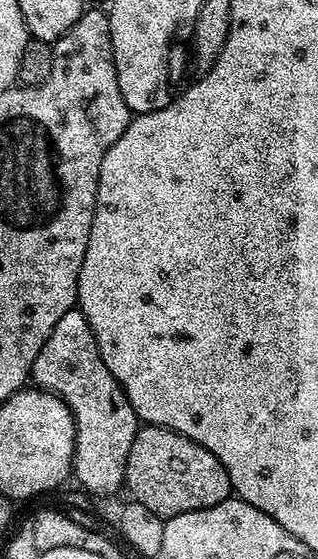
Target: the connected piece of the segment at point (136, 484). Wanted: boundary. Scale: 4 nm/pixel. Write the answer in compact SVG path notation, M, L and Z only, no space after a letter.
M144 424L129 447L125 489L134 500L164 519L189 511L208 509L228 500L233 490L225 467L205 447L172 429Z

